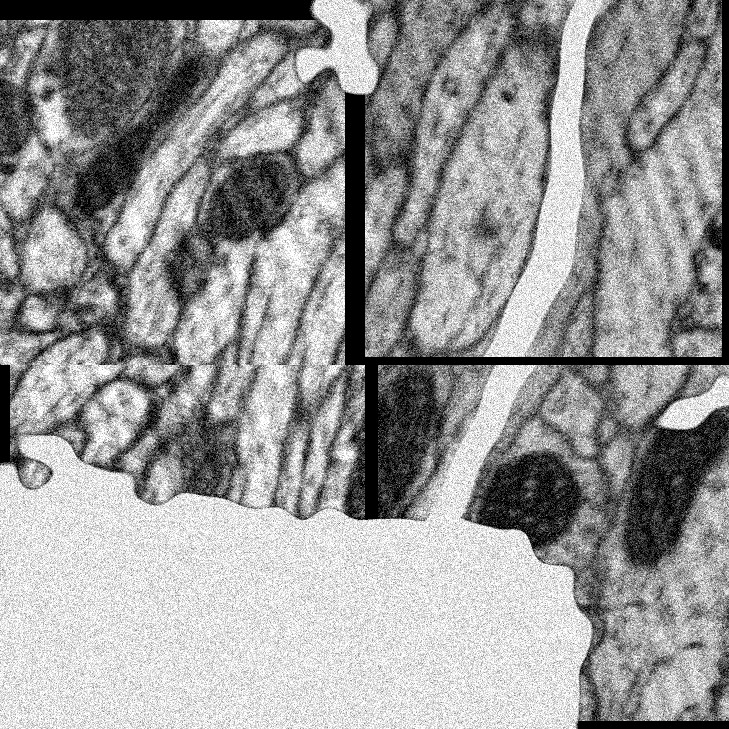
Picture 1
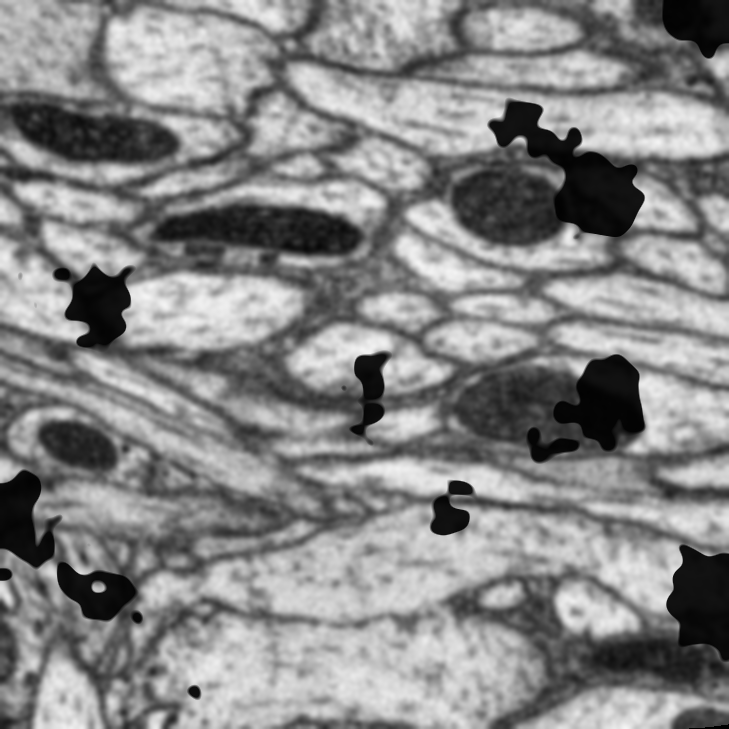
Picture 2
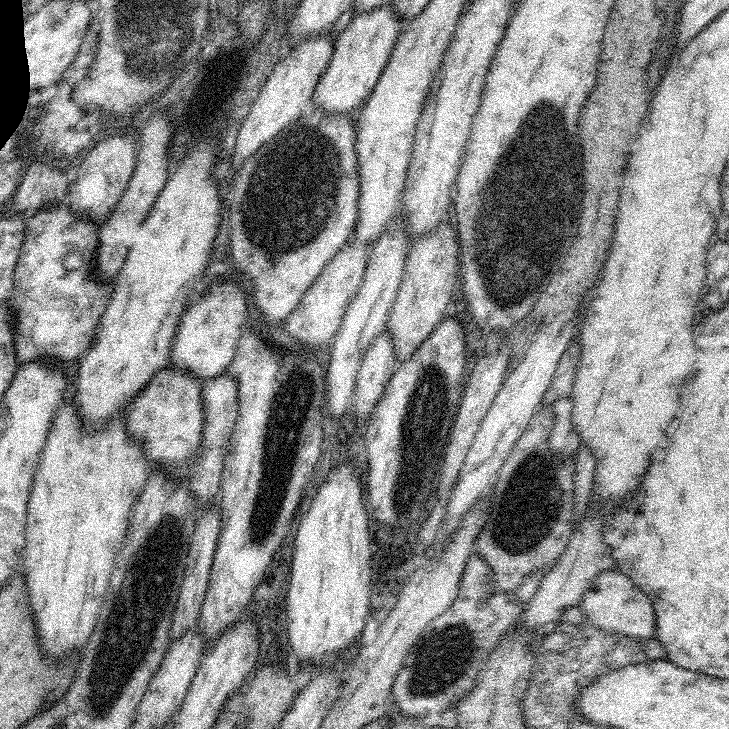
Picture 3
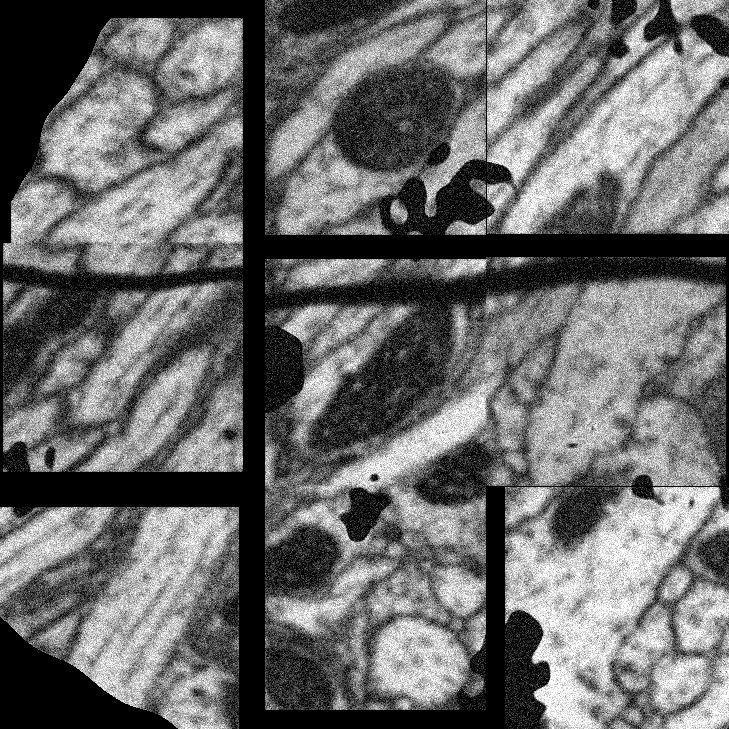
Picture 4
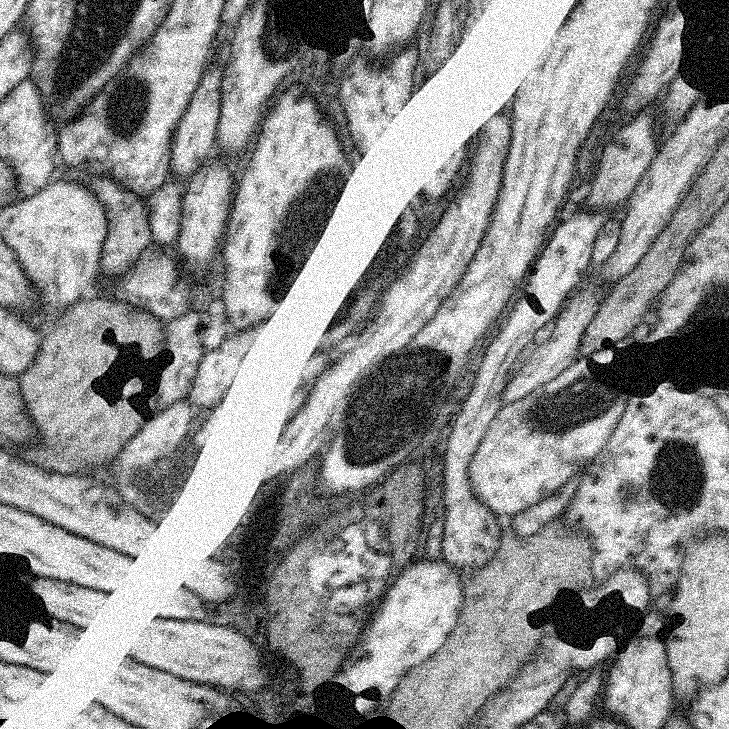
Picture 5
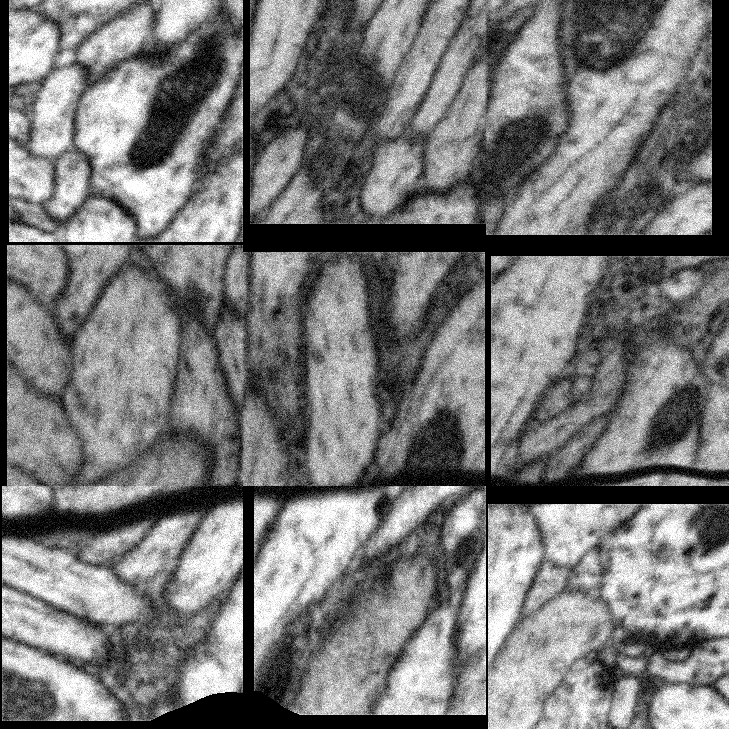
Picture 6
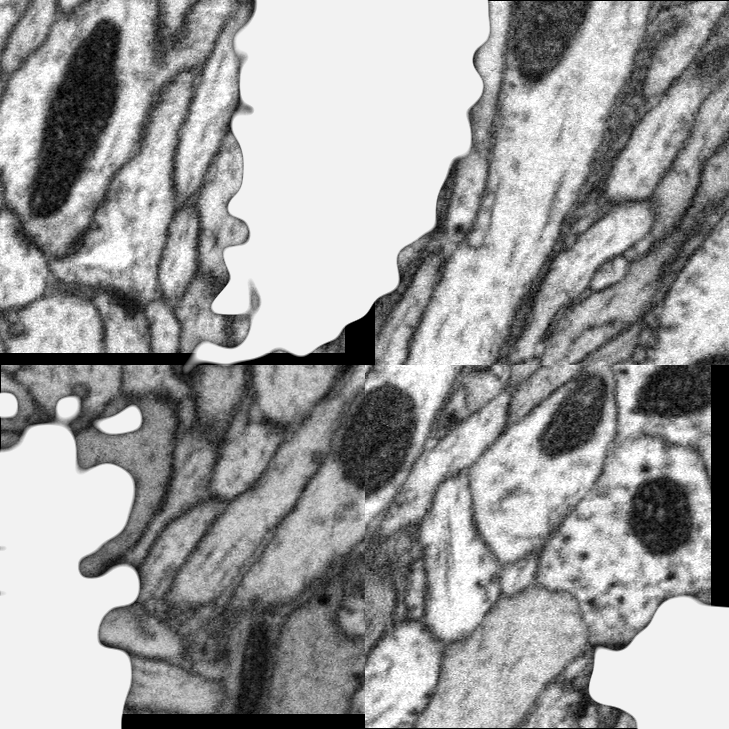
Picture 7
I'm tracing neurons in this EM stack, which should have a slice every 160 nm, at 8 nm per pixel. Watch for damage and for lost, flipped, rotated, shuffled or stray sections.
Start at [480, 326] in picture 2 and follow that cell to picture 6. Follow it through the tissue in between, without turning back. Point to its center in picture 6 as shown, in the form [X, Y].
[450, 149]

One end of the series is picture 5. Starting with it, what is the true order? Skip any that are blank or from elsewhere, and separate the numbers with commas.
5, 7, 6, 2, 3, 4, 1

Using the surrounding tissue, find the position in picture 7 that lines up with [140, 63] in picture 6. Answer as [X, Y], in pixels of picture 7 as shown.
[29, 94]

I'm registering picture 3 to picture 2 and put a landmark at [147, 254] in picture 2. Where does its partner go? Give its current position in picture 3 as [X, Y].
[275, 549]

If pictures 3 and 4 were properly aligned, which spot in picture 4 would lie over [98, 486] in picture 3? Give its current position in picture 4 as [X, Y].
[69, 253]

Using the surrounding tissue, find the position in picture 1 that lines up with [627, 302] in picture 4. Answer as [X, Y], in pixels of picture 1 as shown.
[636, 259]

